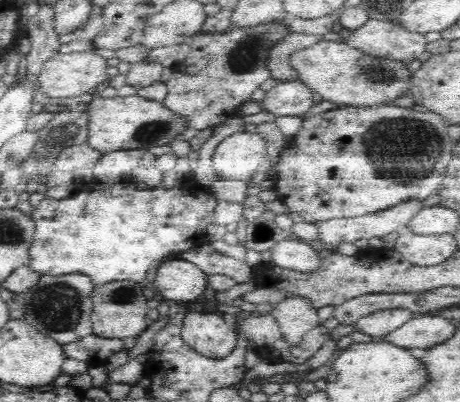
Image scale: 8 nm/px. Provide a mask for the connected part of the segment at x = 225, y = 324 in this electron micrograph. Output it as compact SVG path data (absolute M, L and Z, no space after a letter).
M190 311L183 319L181 337L200 356L226 360L237 347L237 334L229 318L217 313Z

